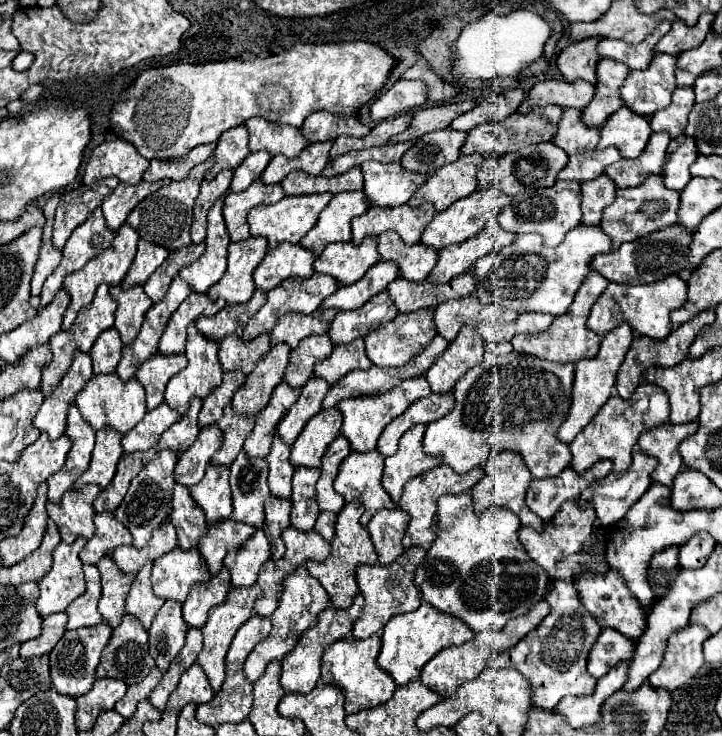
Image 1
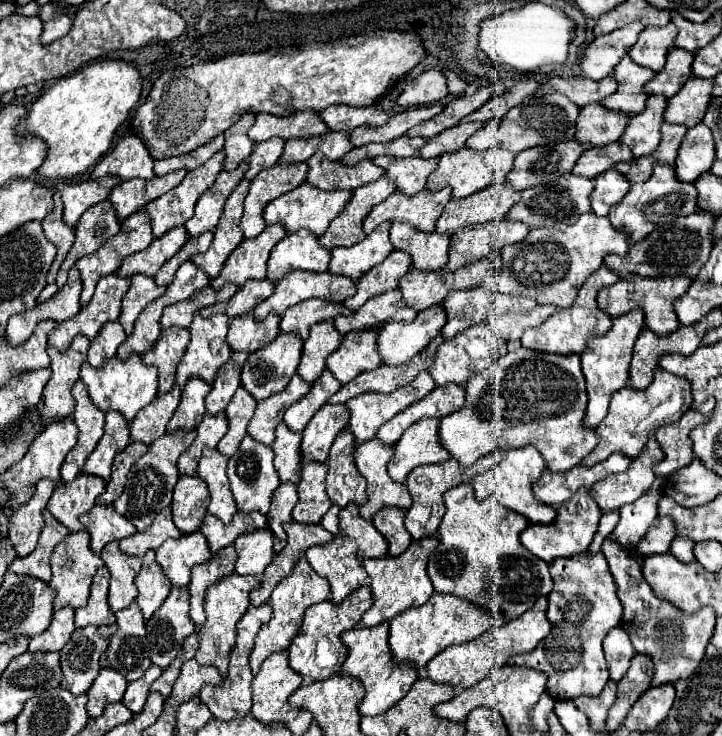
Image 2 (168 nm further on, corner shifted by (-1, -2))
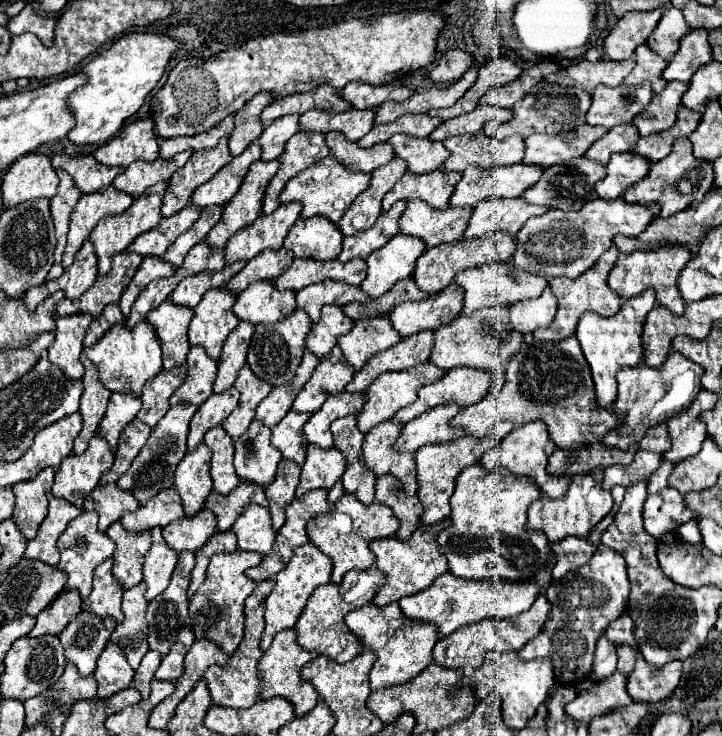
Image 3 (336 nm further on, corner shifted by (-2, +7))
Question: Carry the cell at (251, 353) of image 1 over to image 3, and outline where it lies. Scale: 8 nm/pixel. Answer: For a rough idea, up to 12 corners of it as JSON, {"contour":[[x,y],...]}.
{"contour":[[253,281],[233,313],[259,325],[293,313],[293,291]]}

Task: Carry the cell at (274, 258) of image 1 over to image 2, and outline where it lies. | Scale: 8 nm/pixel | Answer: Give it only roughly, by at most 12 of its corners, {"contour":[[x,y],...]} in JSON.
{"contour":[[308,230],[272,248],[266,278],[324,272],[330,252]]}

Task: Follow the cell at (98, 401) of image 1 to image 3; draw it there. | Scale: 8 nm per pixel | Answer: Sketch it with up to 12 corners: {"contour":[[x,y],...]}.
{"contour":[[149,321],[115,323],[83,353],[111,391],[141,395],[161,373]]}

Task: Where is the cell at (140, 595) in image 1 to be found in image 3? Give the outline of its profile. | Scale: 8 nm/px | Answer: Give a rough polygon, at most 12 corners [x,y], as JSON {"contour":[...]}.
{"contour":[[153,529],[145,553],[145,597],[151,601],[169,585],[177,553]]}

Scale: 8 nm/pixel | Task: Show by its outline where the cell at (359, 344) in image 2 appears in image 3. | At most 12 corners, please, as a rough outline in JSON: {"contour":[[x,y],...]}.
{"contour":[[389,315],[359,319],[339,347],[355,371],[399,341]]}

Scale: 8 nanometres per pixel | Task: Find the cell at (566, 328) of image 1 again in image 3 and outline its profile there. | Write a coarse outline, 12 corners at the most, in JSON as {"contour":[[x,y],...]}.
{"contour":[[611,245],[581,277],[553,277],[555,321],[535,339],[561,341],[585,311],[611,317],[621,297],[607,285],[619,249]]}

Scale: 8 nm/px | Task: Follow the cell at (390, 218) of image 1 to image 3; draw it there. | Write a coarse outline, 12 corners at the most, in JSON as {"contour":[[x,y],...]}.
{"contour":[[435,169],[423,175],[407,171],[387,191],[383,211],[395,201],[421,199],[435,209],[463,177]]}

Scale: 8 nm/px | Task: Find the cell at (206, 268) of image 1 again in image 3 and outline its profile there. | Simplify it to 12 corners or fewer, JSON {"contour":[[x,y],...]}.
{"contour":[[279,161],[251,165],[205,239],[225,247],[237,229],[261,215],[265,189]]}

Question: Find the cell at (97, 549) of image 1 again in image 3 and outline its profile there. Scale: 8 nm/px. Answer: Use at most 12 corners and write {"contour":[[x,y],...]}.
{"contour":[[97,485],[83,507],[99,513],[99,529],[133,511],[139,501],[117,487]]}

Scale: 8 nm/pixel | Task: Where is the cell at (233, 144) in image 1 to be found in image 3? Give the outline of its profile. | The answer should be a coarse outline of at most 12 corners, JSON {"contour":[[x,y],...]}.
{"contour":[[261,91],[235,113],[229,137],[231,155],[259,139],[261,111],[273,93]]}

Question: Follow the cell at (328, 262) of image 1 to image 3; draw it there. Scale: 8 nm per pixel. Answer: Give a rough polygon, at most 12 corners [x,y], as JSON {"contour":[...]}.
{"contour":[[397,201],[375,225],[343,239],[339,259],[367,259],[399,233],[407,201]]}

